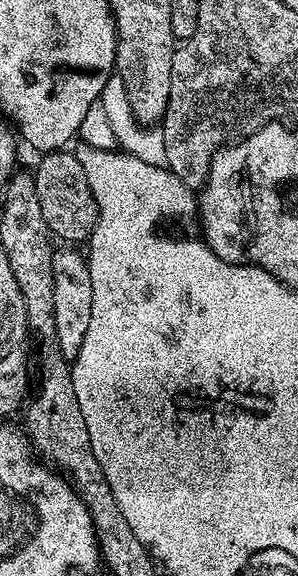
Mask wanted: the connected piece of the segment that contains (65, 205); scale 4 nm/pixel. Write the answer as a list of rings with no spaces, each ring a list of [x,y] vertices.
[[[49,151],[38,163],[33,173],[35,191],[39,195],[39,208],[43,210],[43,219],[47,219],[47,227],[54,238],[62,237],[62,242],[88,242],[97,226],[97,204],[91,195],[91,187],[87,187],[87,175],[83,175],[83,167],[79,163],[76,152]]]

